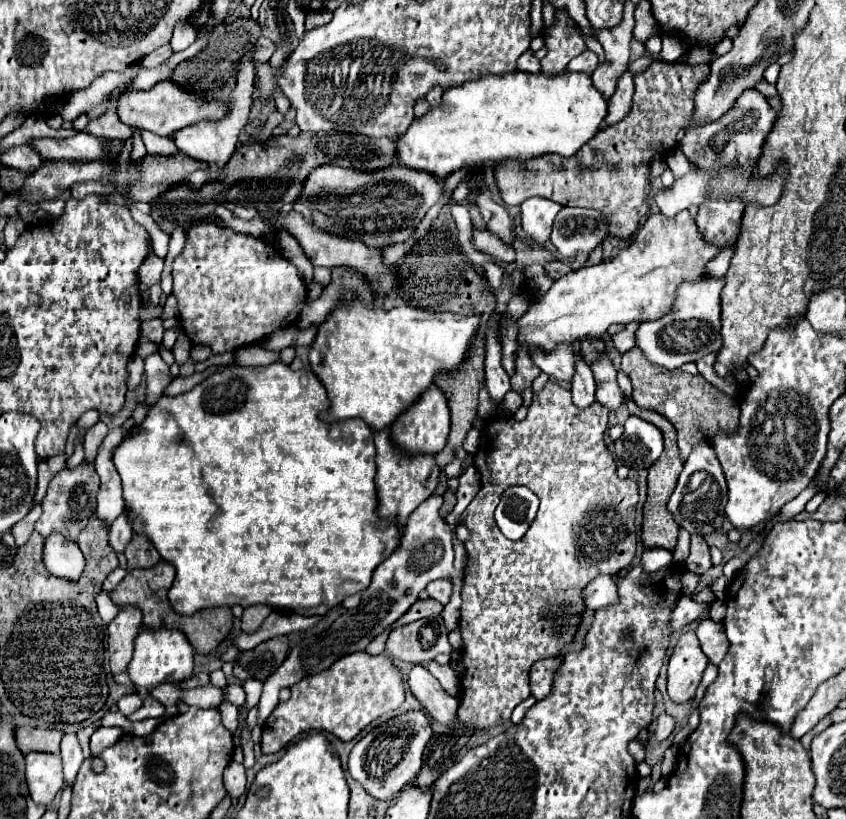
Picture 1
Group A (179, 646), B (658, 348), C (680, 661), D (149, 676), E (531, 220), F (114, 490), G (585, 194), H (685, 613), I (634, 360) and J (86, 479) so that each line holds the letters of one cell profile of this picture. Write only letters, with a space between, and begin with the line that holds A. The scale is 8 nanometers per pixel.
A D
B
C
E
F
G
H
I
J

